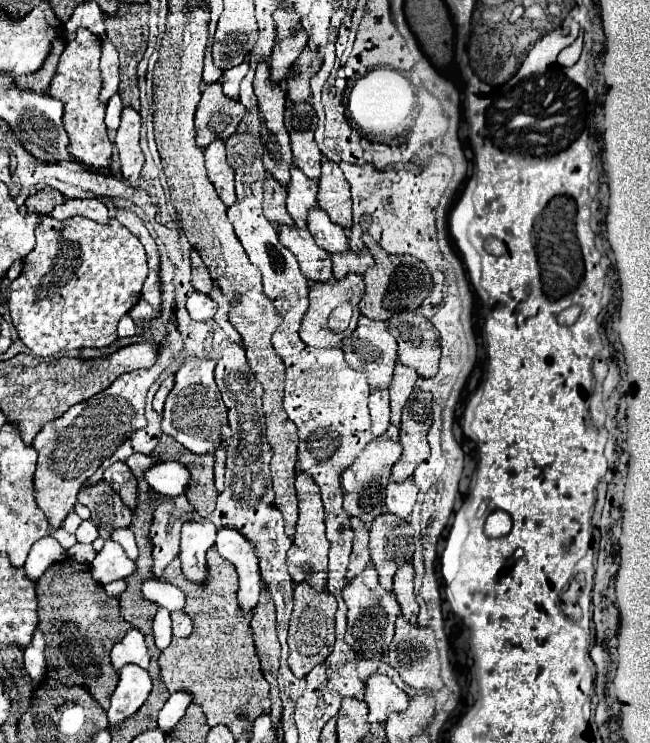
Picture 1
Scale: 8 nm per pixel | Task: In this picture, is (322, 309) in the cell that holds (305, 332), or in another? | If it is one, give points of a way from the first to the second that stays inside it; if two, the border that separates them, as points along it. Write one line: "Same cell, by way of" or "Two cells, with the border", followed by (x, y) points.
Same cell, by way of (316, 323)

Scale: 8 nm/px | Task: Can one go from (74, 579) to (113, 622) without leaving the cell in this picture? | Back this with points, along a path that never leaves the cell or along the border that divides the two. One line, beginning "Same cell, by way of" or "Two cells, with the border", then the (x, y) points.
Same cell, by way of (97, 598)

